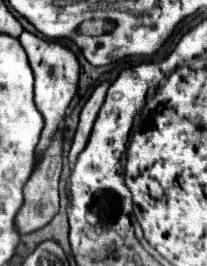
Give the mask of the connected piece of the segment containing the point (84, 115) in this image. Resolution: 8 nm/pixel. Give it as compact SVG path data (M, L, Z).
M103 81L101 85L97 85L95 91L91 93L89 101L85 103L83 111L81 111L79 127L77 127L77 133L75 133L75 139L73 139L73 145L71 145L71 153L69 153L69 161L71 161L71 165L75 163L77 153L83 151L83 147L85 147L87 139L89 139L89 133L91 133L93 121L95 121L95 117L97 117L101 105L103 105L103 101L105 101L105 93L107 93L109 85L111 85L111 81Z

